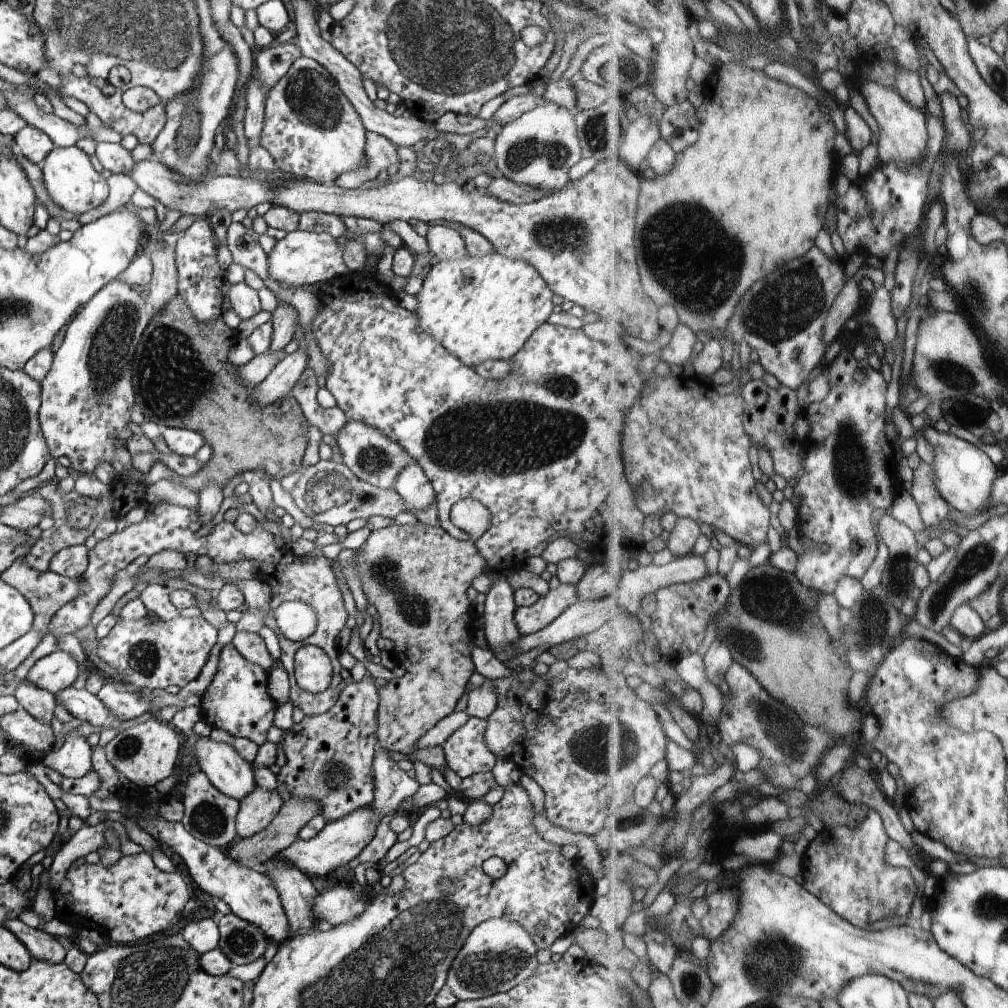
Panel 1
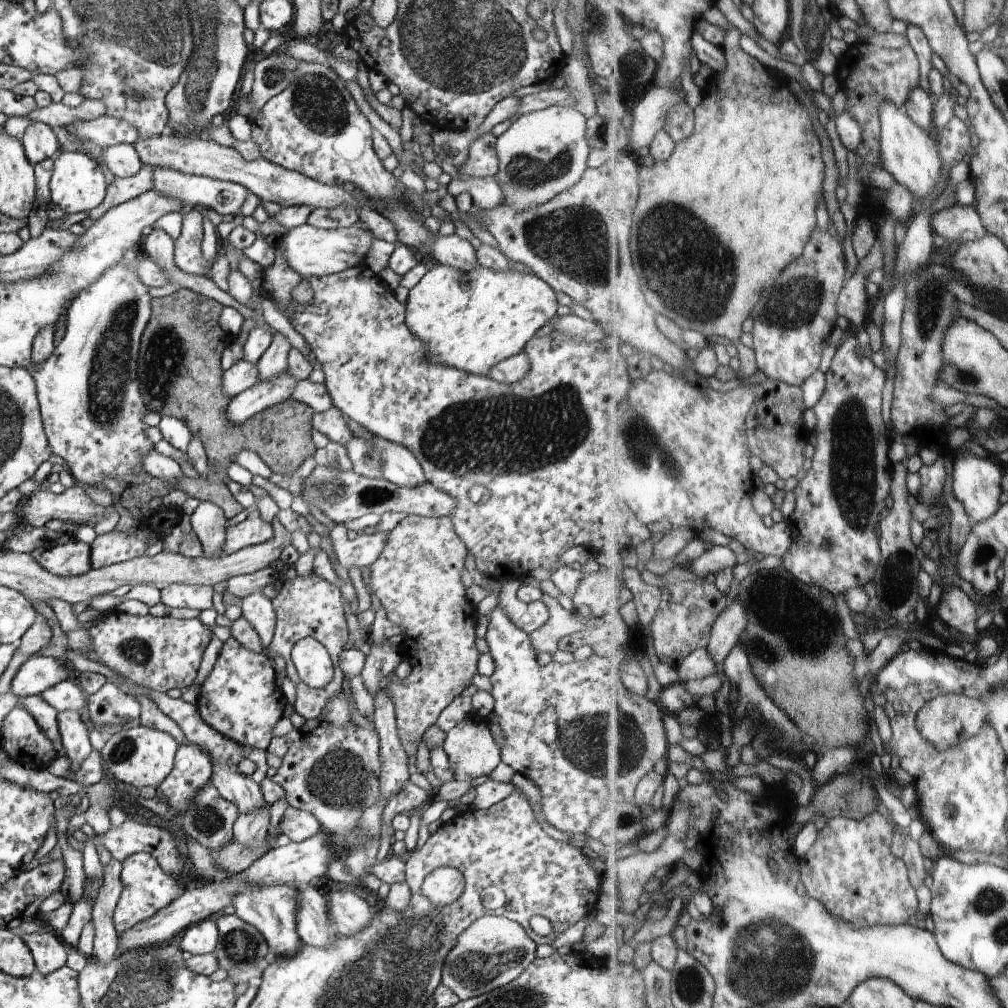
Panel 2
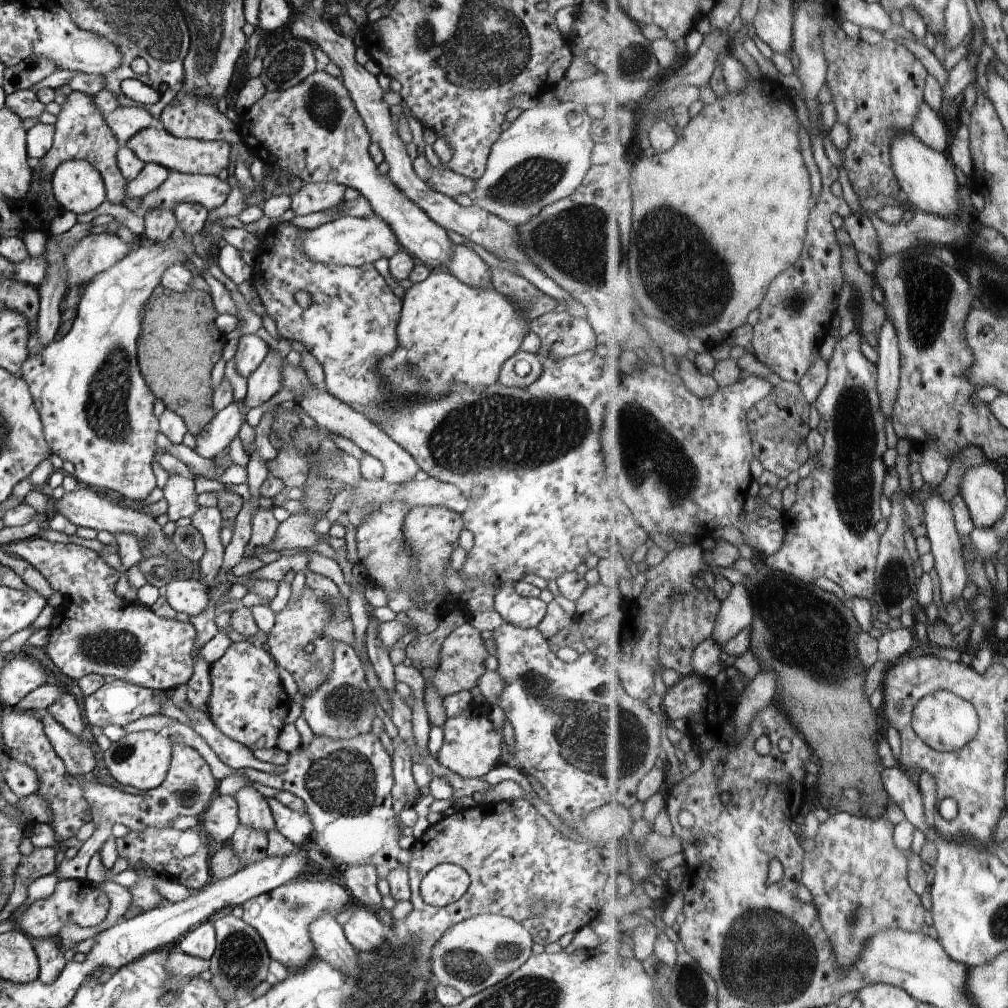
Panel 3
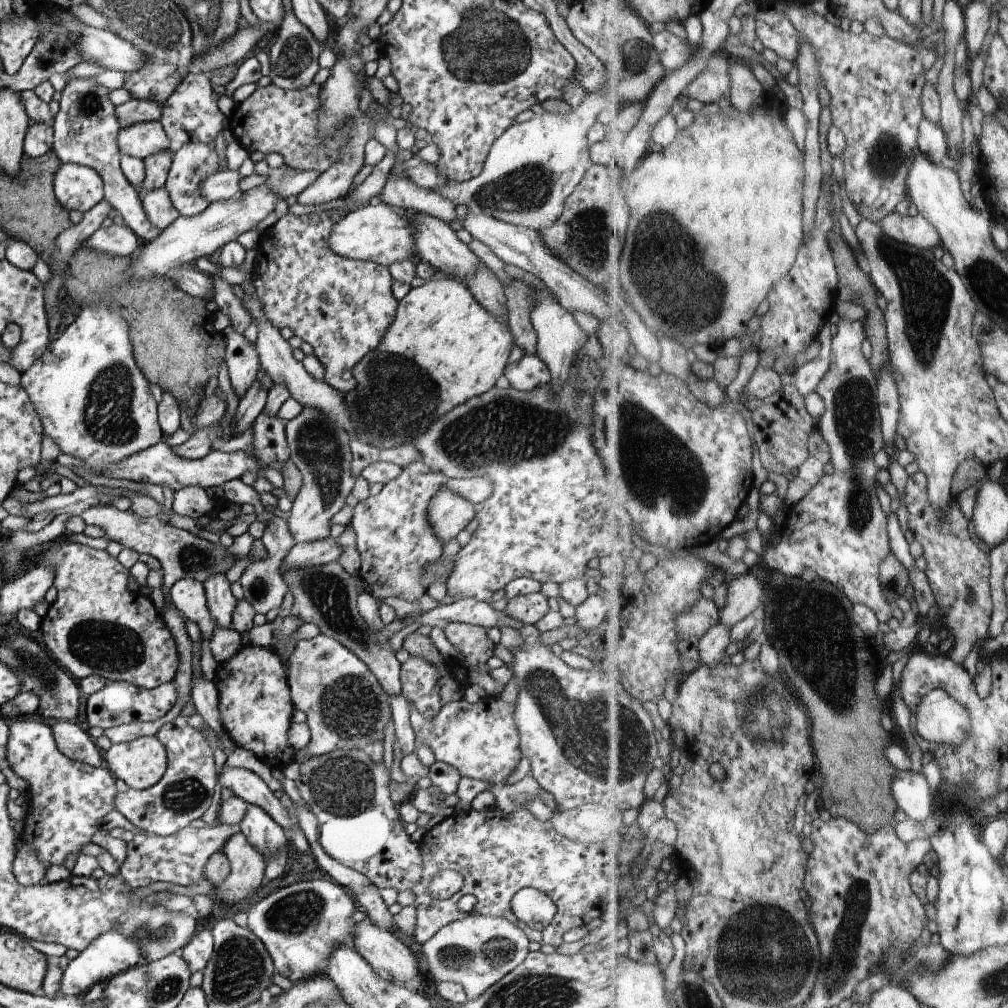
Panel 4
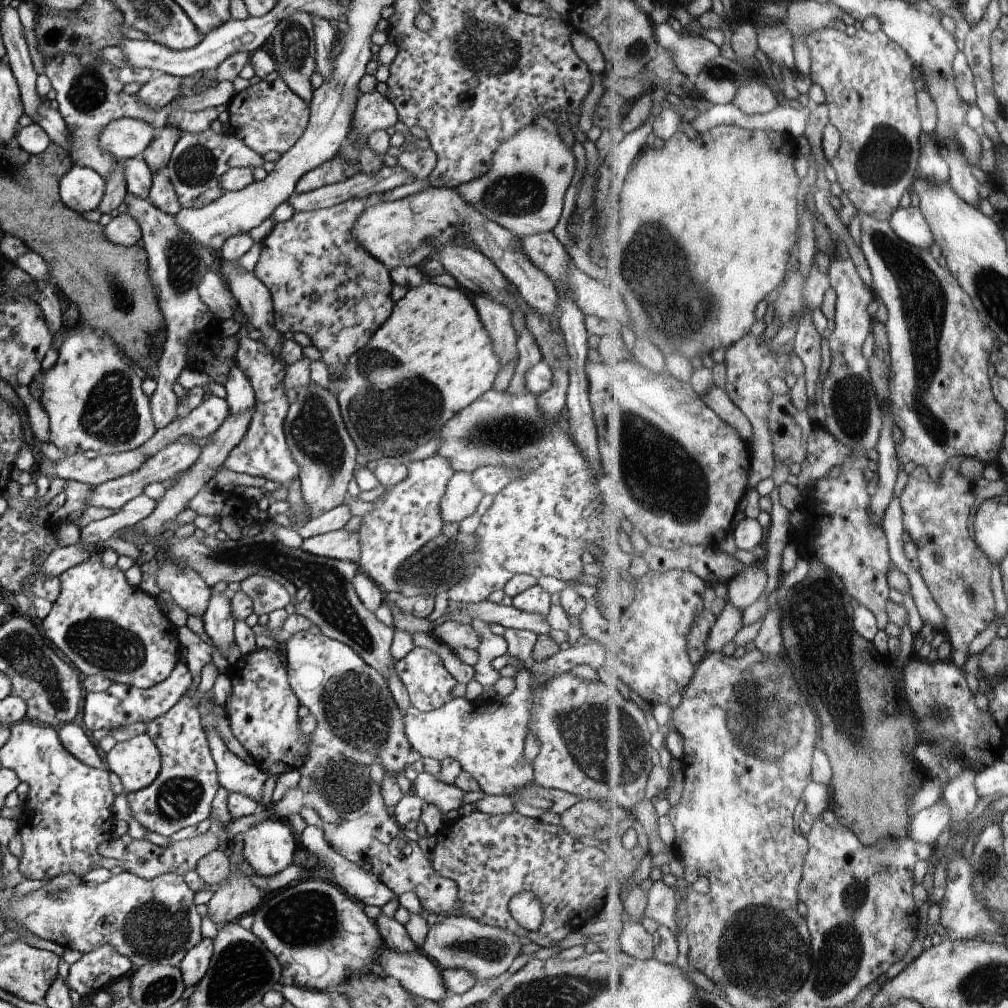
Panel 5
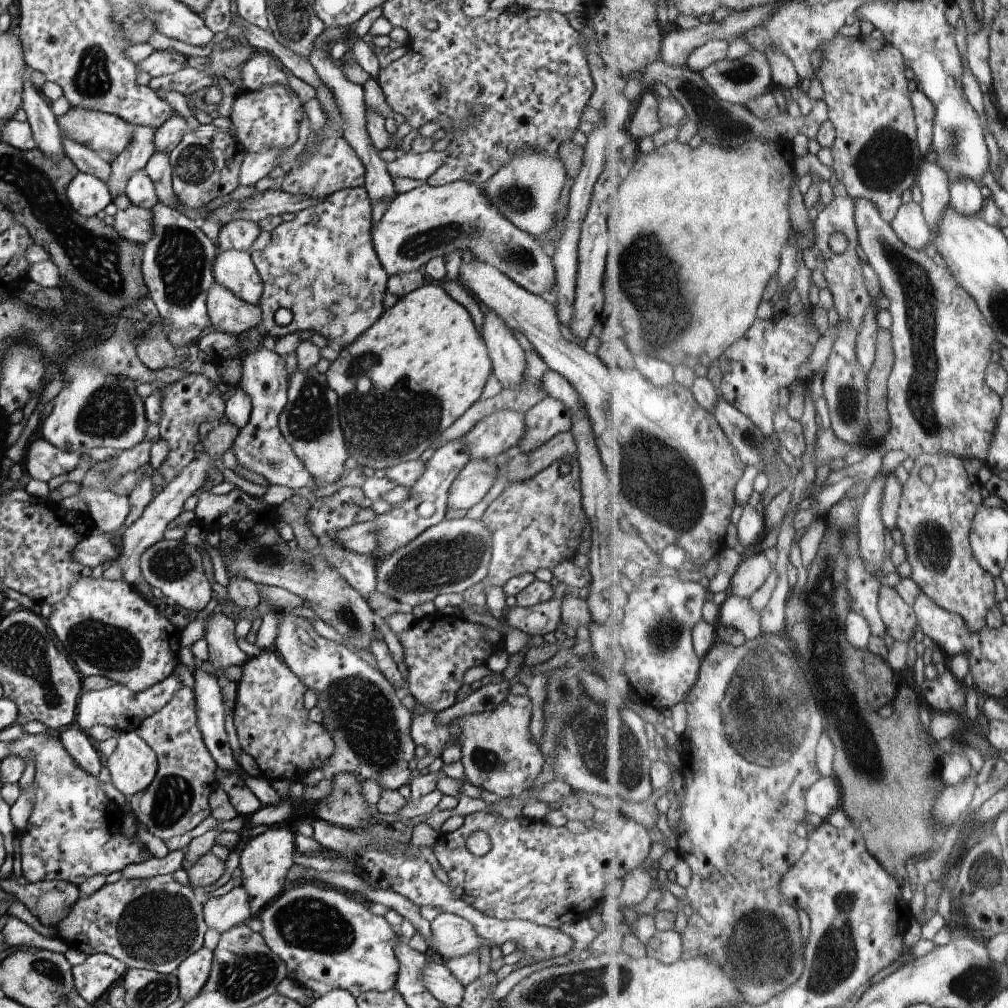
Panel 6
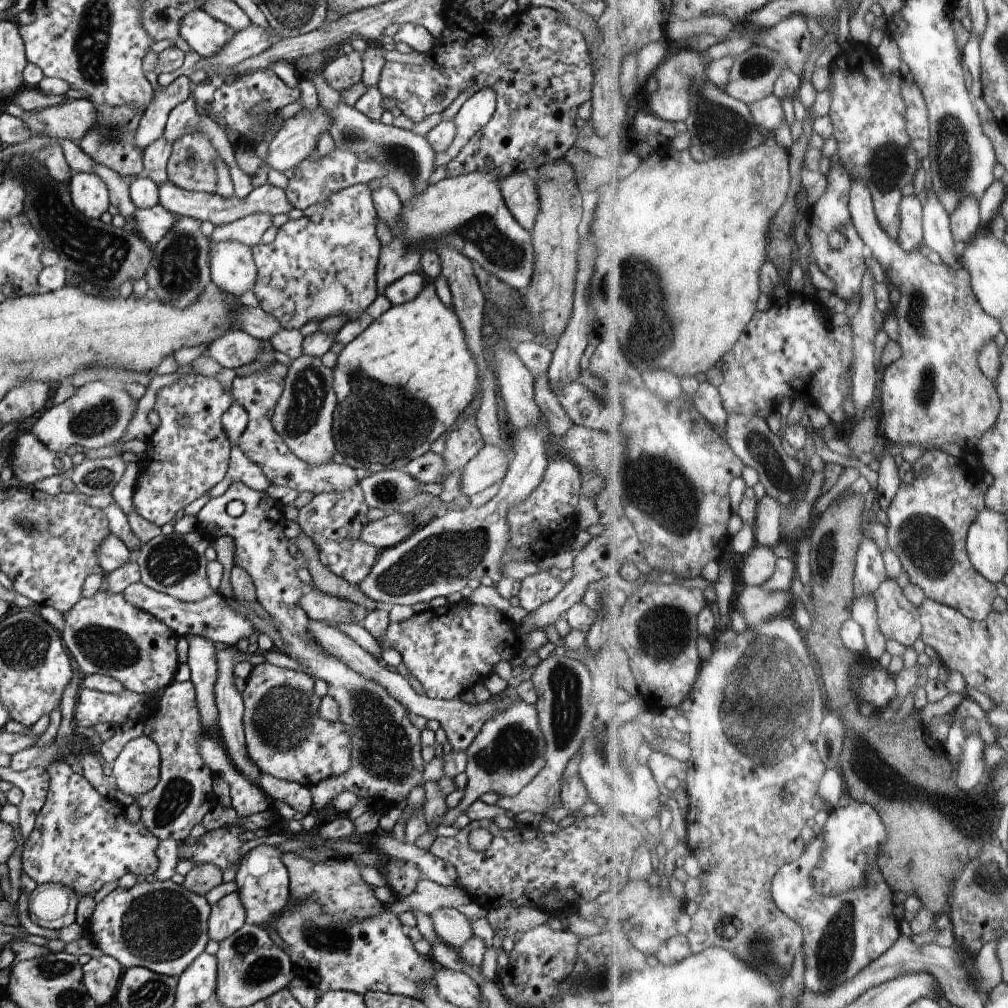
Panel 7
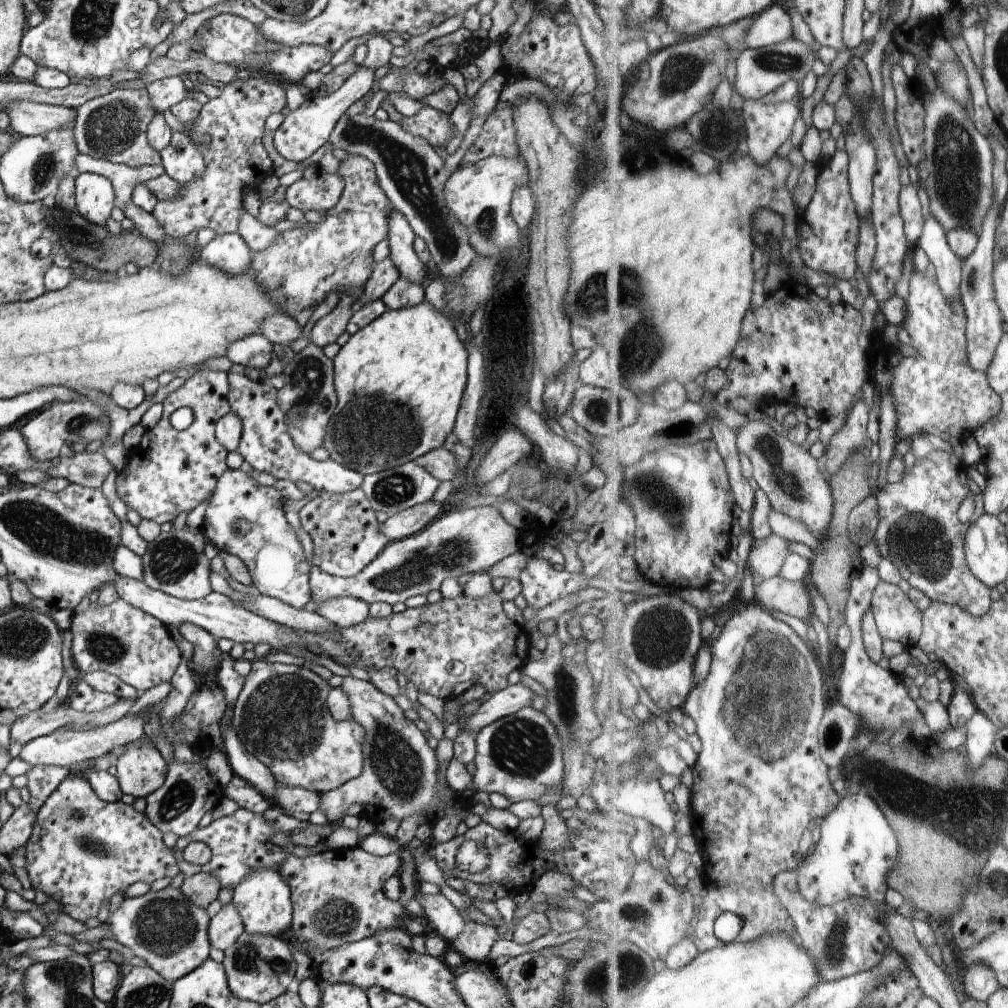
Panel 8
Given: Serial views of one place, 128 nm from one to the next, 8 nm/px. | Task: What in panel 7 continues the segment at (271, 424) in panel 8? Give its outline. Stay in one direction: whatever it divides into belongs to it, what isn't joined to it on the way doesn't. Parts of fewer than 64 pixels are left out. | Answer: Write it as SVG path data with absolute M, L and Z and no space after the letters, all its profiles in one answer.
M275 361L268 372L257 372L249 377L236 376L233 379L231 395L234 396L234 402L240 403L246 409L249 418L246 430L242 433L238 446L254 464L258 464L262 468L271 484L289 486L299 493L306 490L306 492L313 492L315 495L318 493L340 492L358 485L359 480L356 477L356 470L351 466L346 463L339 464L332 461L321 465L307 463L298 458L288 448L286 441L276 432L271 418L282 394L287 370L288 368Z

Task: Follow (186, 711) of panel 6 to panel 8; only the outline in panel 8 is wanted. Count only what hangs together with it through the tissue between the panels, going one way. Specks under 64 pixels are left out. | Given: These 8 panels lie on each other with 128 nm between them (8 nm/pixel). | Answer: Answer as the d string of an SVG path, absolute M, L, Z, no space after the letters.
M174 758L172 764L168 766L164 784L145 798L147 802L145 815L163 834L173 832L179 837L186 836L198 827L198 822L208 810L216 807L222 797L222 792L214 784L206 767L199 761L193 766L190 764L187 766Z

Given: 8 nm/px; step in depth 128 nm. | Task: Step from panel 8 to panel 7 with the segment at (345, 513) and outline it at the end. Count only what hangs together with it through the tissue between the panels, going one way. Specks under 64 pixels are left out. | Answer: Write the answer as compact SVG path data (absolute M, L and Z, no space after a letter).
M358 484L348 490L314 495L313 499L301 508L299 517L296 519L301 530L318 547L322 564L330 572L353 585L357 585L366 578L380 553L377 546L361 539L362 529L369 523L366 517L368 508Z

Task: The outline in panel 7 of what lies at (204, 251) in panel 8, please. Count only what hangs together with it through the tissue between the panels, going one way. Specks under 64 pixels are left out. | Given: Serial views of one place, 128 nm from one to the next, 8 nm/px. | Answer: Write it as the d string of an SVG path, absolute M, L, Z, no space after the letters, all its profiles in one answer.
M237 240L211 243L208 255L211 282L239 299L256 280L252 249Z

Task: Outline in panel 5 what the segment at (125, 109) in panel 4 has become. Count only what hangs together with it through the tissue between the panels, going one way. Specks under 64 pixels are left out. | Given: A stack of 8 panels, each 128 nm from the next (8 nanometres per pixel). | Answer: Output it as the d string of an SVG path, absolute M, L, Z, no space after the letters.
M163 73L158 78L144 83L136 96L152 110L168 105L172 99L181 96L183 78Z

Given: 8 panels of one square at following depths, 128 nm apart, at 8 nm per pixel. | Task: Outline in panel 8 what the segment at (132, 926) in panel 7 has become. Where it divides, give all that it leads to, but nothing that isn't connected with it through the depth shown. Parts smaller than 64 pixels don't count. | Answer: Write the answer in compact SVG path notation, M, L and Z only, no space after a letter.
M165 887L157 892L148 891L139 897L125 898L120 907L110 914L106 923L114 932L113 938L127 949L126 957L128 951L132 950L136 957L143 958L147 962L146 965L152 967L160 976L174 982L198 968L209 958L211 948L207 933L209 920L206 910L193 905L180 889Z

